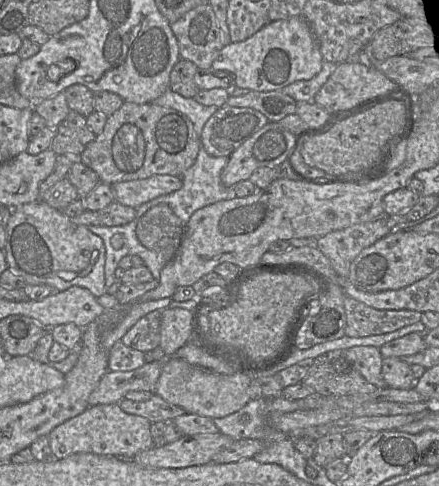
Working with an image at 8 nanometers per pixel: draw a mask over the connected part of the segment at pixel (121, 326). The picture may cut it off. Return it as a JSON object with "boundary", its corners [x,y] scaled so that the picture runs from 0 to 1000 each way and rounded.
{"boundary":[[[387,611],[335,621],[310,621],[301,628],[278,628],[294,632],[285,636],[285,646],[264,671],[239,689],[235,714],[251,722],[264,704],[278,702],[280,691],[319,654],[351,638],[383,634],[392,619],[392,611]]]}

